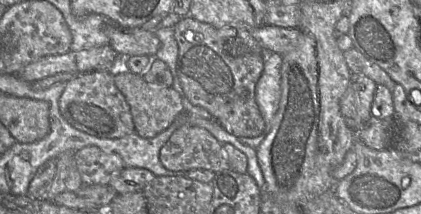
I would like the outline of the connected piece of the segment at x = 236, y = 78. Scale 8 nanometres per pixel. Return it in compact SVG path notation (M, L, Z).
M191 16L181 18L173 30L179 50L177 72L190 102L205 108L228 133L238 138L261 135L265 121L256 102L256 85L266 54L232 56L226 50L226 42L238 37L235 28L215 28Z

